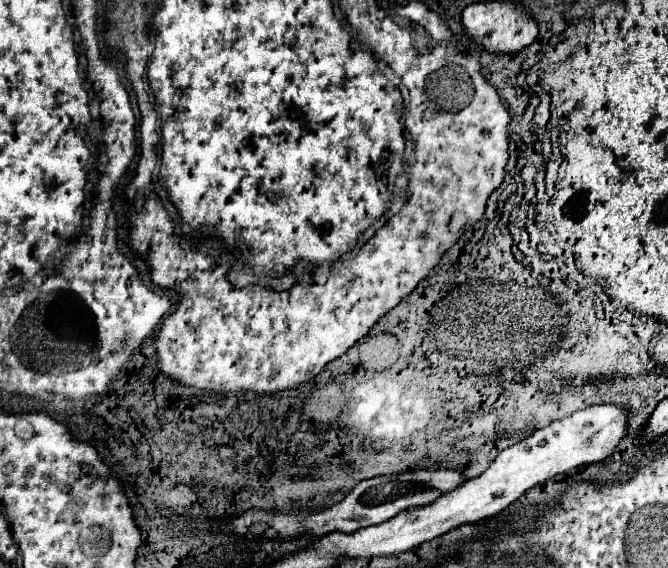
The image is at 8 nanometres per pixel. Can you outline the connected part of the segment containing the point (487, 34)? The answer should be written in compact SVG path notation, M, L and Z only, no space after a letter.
M514 1L472 3L464 9L462 21L464 21L464 27L466 27L466 31L474 43L482 45L488 51L496 51L496 53L520 51L520 49L528 47L538 37L536 19L520 3L514 3Z

